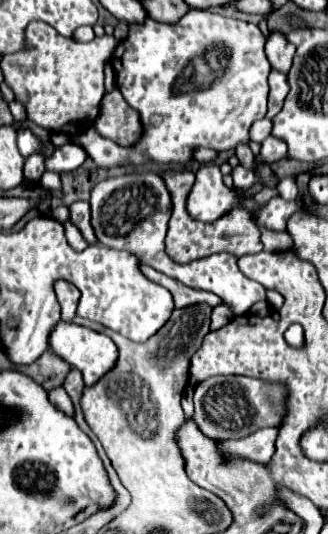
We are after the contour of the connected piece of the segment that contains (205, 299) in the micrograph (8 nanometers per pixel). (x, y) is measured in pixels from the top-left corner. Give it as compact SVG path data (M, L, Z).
M144 265L142 271L144 271L144 275L148 279L152 279L154 283L166 287L172 293L176 307L188 307L188 305L196 305L196 303L206 303L210 307L216 307L216 305L222 303L222 299L218 295L206 293L206 291L198 291L198 289L190 289L190 287L174 281L172 277L164 277L160 271L156 271L156 269L148 267L148 265Z

